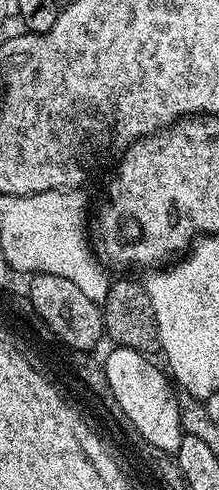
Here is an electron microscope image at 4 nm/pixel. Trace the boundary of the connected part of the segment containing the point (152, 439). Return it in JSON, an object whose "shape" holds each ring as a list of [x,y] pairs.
{"shape":[[[114,347],[111,350],[106,357],[104,380],[115,402],[119,404],[132,427],[144,437],[148,444],[168,454],[177,454],[184,434],[180,423],[180,407],[176,389],[171,378],[161,368],[158,370],[145,353],[137,353],[121,347]]]}

